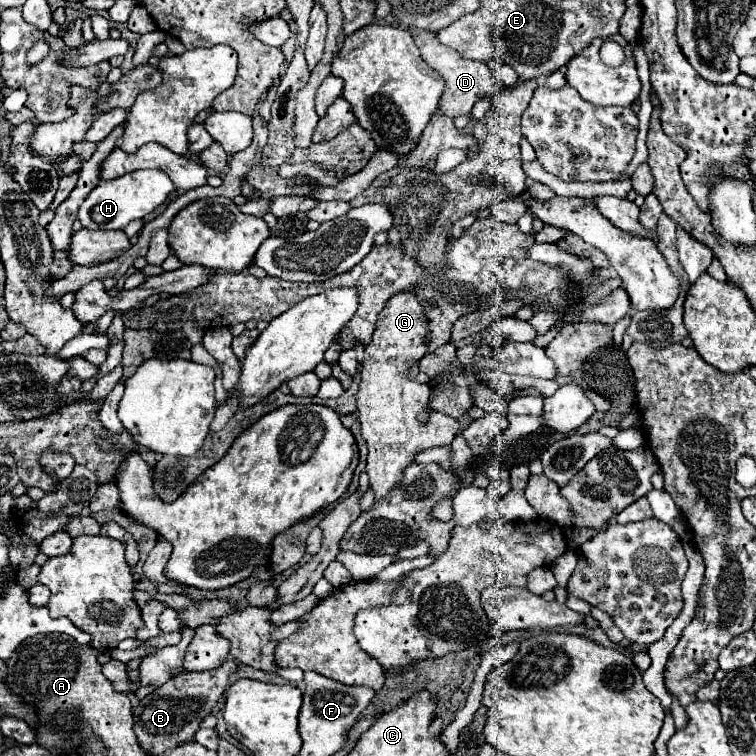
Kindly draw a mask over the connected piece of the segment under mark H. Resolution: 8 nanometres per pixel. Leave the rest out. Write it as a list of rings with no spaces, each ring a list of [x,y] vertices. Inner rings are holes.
[[[159,169],[131,171],[115,179],[103,179],[79,207],[77,219],[87,229],[123,229],[129,221],[143,219],[147,213],[159,207],[171,191],[175,190],[176,187],[169,181],[167,173]]]

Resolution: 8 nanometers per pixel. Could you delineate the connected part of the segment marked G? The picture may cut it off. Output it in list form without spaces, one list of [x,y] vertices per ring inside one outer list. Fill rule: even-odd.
[[[413,287],[409,291],[395,293],[387,301],[387,305],[383,307],[383,311],[377,317],[375,333],[373,333],[371,341],[365,345],[365,359],[361,363],[361,383],[359,383],[359,393],[357,393],[357,413],[359,413],[359,421],[361,421],[361,435],[369,445],[367,475],[371,479],[371,489],[375,493],[375,501],[381,501],[387,495],[387,491],[395,489],[403,481],[405,469],[411,463],[415,463],[415,457],[421,451],[425,451],[429,447],[449,447],[461,427],[457,419],[451,419],[447,415],[441,415],[441,413],[429,409],[429,405],[427,405],[429,403],[429,385],[427,383],[419,383],[417,379],[405,377],[407,363],[421,359],[427,353],[427,347],[425,347],[427,329],[429,329],[429,321],[427,321],[423,303],[419,299],[419,287]],[[423,411],[429,415],[427,423],[421,423],[417,419],[417,415]]]

